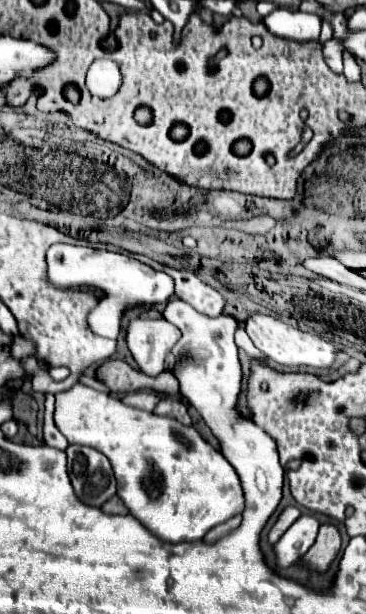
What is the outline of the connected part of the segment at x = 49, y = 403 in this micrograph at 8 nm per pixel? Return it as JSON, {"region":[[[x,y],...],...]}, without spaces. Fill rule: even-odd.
{"region":[[[47,394],[47,400],[45,400],[45,426],[43,426],[43,440],[47,446],[53,446],[53,448],[59,448],[59,450],[65,450],[69,446],[67,438],[59,432],[59,428],[55,426],[53,422],[53,404],[55,404],[55,396],[53,394]]]}

